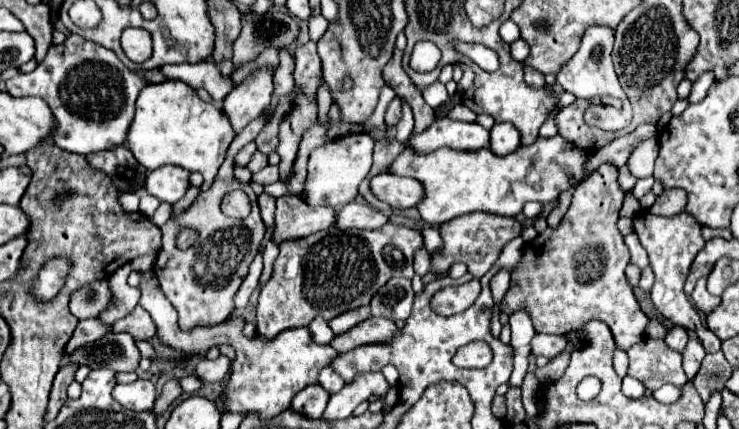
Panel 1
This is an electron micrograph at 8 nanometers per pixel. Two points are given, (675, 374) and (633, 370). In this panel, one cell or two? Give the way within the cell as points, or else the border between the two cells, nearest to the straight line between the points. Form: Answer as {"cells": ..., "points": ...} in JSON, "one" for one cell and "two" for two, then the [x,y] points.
{"cells":"one","points":[[653,374]]}

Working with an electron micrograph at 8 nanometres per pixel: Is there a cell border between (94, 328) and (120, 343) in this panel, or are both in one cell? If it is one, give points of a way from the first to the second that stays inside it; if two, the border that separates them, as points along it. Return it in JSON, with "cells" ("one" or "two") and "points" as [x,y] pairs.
{"cells":"two","points":[[66,354],[73,352],[76,348],[81,348],[84,344],[102,339],[102,336],[111,331]]}

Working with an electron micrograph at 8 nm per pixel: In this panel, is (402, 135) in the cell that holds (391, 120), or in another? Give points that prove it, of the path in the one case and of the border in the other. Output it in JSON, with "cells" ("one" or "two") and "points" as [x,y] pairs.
{"cells":"two","points":[[393,129],[396,127],[396,124],[398,124],[398,122],[402,119],[401,101]]}

